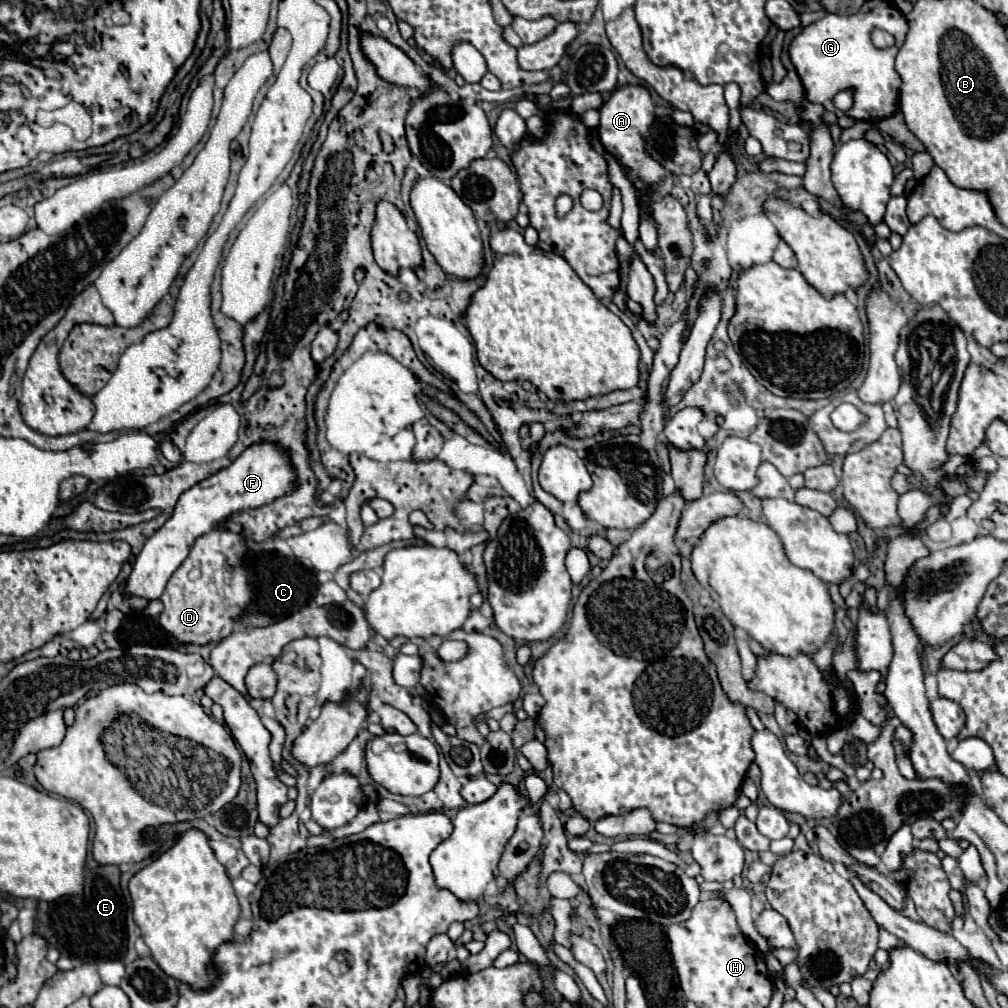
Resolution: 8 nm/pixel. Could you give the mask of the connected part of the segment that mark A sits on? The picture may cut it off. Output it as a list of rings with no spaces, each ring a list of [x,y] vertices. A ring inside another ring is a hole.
[[[623,85],[613,91],[611,99],[601,105],[601,123],[597,127],[599,137],[607,153],[615,155],[621,163],[621,167],[627,167],[629,171],[625,177],[633,183],[635,189],[645,189],[647,185],[657,185],[665,179],[665,167],[655,161],[647,153],[647,139],[649,137],[649,127],[655,121],[655,105],[651,101],[651,95],[645,87],[635,87],[635,85]]]

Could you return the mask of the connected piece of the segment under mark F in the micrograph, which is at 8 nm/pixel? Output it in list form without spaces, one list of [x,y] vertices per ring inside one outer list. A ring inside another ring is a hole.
[[[271,443],[247,447],[229,467],[197,483],[179,497],[171,519],[147,539],[143,551],[139,553],[125,583],[123,597],[135,595],[143,599],[159,599],[169,577],[185,561],[197,537],[209,533],[217,523],[225,521],[229,513],[271,503],[273,499],[285,495],[289,487],[293,487],[293,471],[289,471],[289,459],[285,459],[285,455],[277,451],[277,447],[273,447]]]

